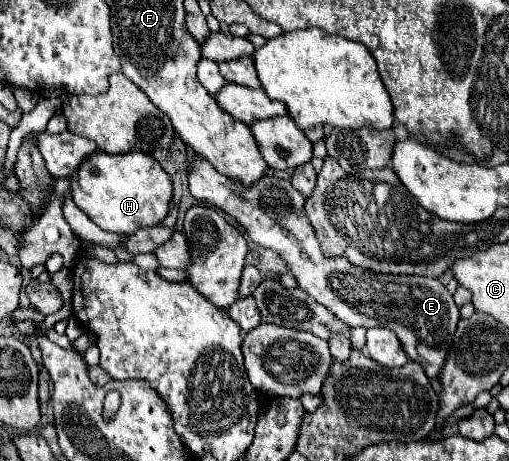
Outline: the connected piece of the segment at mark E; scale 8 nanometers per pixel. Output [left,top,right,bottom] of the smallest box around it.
[189,156,459,380]

